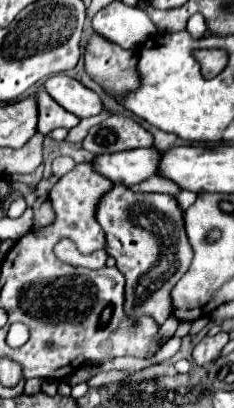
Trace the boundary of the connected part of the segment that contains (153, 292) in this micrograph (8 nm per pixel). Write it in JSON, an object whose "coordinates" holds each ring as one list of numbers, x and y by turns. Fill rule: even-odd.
{"coordinates":[[114,184,98,202,96,220,106,234,106,252,116,260,116,268,126,278,126,314,150,314,158,324,170,316,170,292,186,274,192,260,192,248,184,230,184,210,174,196,138,194,122,184],[162,240,168,240,164,254]]}

